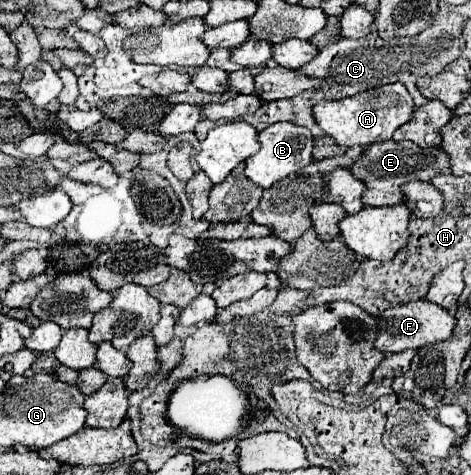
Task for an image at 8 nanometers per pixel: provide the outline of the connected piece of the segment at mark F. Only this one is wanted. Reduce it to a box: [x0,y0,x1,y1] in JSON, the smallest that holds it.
[375,300,455,354]

